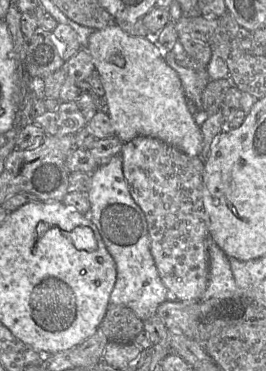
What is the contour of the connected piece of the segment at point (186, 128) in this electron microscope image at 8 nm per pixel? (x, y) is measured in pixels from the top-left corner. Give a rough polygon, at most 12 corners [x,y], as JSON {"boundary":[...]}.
{"boundary":[[113,23],[86,50],[123,143],[152,137],[200,156],[178,73]]}

